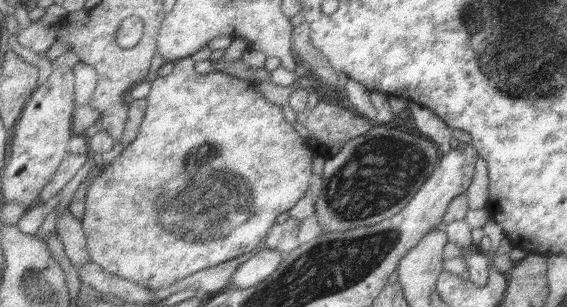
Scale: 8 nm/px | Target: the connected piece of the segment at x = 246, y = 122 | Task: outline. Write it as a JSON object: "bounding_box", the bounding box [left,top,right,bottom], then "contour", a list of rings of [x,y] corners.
{"bounding_box":[81,58,313,290],"contour":[[[191,58],[177,60],[171,74],[151,80],[151,90],[145,98],[147,110],[143,114],[143,122],[135,140],[129,146],[125,146],[121,154],[115,160],[111,160],[101,170],[101,174],[85,188],[85,214],[81,218],[81,226],[87,240],[87,254],[93,264],[97,264],[107,274],[131,280],[133,284],[139,284],[147,290],[163,290],[167,286],[171,288],[175,282],[181,282],[183,278],[199,270],[209,270],[237,256],[249,254],[269,234],[271,226],[275,226],[277,216],[291,210],[297,200],[303,200],[309,188],[309,178],[311,178],[313,150],[307,144],[307,140],[293,130],[293,124],[285,122],[281,114],[281,106],[271,104],[261,96],[261,92],[257,90],[257,84],[259,82],[249,82],[249,80],[241,80],[231,74],[225,74],[223,70],[201,76],[195,72],[195,62],[191,62]]]}

